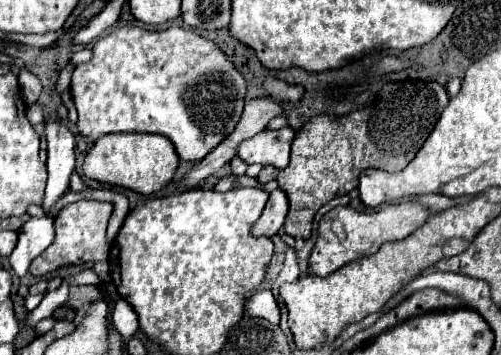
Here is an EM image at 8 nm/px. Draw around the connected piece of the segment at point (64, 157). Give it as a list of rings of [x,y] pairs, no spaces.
[[[49,117],[45,121],[45,139],[47,139],[47,189],[45,189],[45,201],[43,209],[49,215],[51,207],[65,195],[69,187],[69,177],[75,169],[75,139],[73,133],[55,117]]]

